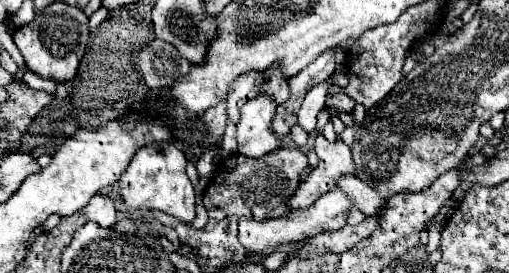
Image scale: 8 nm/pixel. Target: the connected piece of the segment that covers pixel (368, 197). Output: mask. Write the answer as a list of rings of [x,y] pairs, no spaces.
[[[340,177],[338,189],[342,189],[350,199],[354,201],[354,207],[362,211],[366,217],[380,211],[380,205],[384,205],[384,197],[380,197],[370,185],[360,181],[358,177]]]

